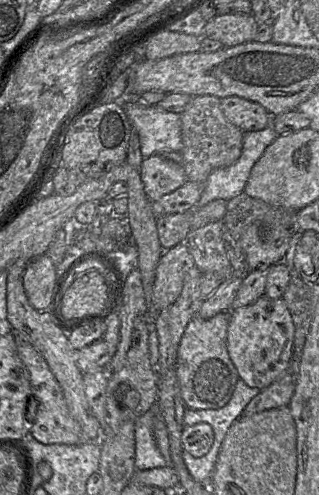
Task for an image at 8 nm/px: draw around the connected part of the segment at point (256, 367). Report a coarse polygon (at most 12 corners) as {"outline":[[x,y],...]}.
{"outline":[[281,298],[230,312],[227,350],[263,390],[288,370],[295,326]]}

